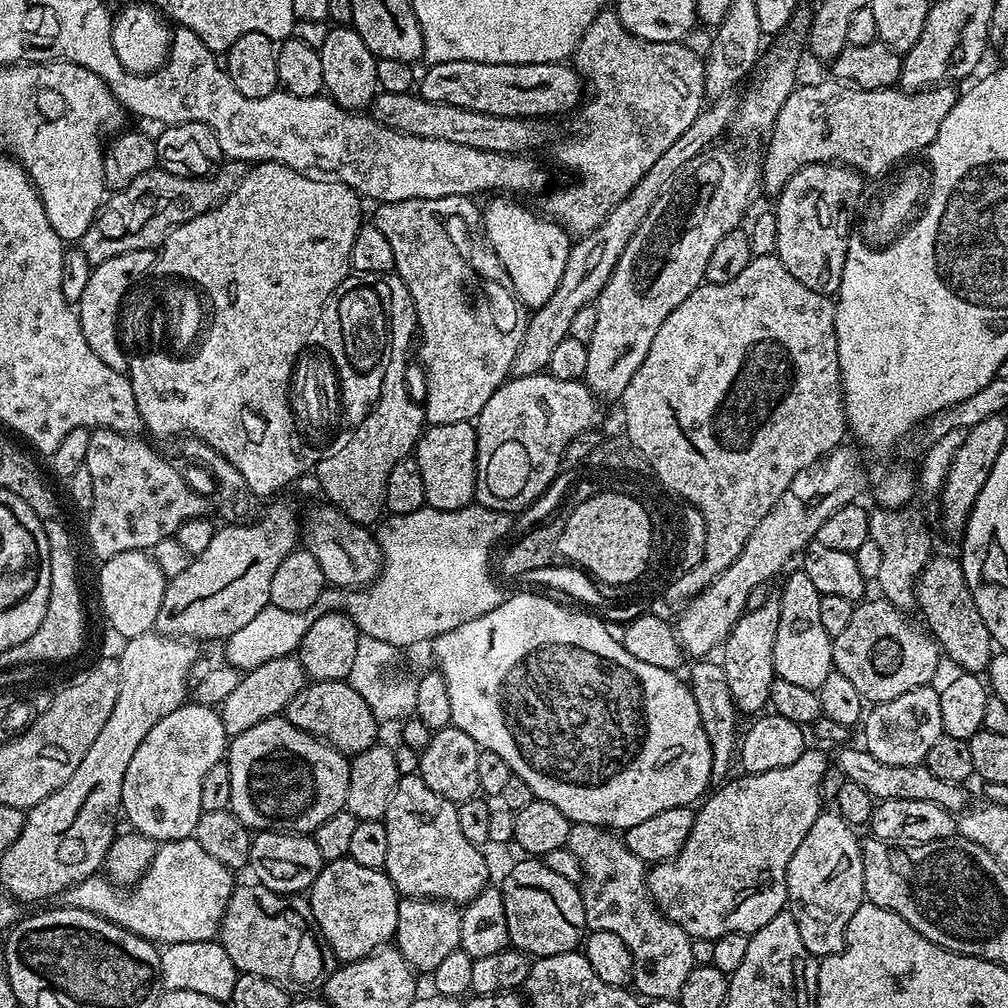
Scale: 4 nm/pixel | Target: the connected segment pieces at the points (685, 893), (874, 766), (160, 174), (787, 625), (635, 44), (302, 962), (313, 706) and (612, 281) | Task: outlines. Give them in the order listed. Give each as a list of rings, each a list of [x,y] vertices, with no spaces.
[[[805,750],[802,758],[798,758],[798,762],[790,762],[790,766],[782,766],[782,770],[766,770],[755,774],[744,774],[741,775],[741,780],[732,778],[719,785],[699,805],[696,812],[696,821],[690,830],[690,838],[686,838],[686,846],[682,846],[682,850],[678,850],[674,859],[666,860],[662,864],[651,865],[648,872],[648,892],[652,895],[652,901],[656,903],[657,908],[664,913],[666,918],[670,918],[670,922],[682,926],[682,930],[686,930],[688,936],[698,940],[717,940],[722,938],[722,934],[738,934],[739,932],[751,934],[762,926],[766,926],[766,922],[770,922],[770,918],[774,918],[779,912],[785,911],[788,903],[787,866],[790,865],[790,858],[793,857],[803,838],[809,833],[815,819],[822,813],[820,787],[822,786],[822,778],[828,772],[829,767],[830,756],[827,756],[826,753]]]
[[[844,746],[837,751],[841,752],[834,756],[835,767],[842,770],[847,783],[862,786],[862,790],[866,790],[866,794],[870,794],[873,801],[902,798],[906,802],[934,802],[934,806],[942,806],[953,814],[959,814],[969,807],[970,801],[968,801],[967,792],[969,789],[965,785],[937,778],[935,774],[930,774],[930,770],[925,764],[886,766],[886,762],[878,762],[878,758],[874,758],[874,754],[870,754],[867,748],[863,746],[850,747]]]
[[[225,159],[220,169],[213,172],[210,178],[170,174],[159,166],[150,169],[146,174],[138,174],[138,178],[134,178],[134,182],[130,182],[130,186],[119,193],[120,208],[105,207],[79,240],[78,247],[93,266],[106,262],[106,258],[114,258],[114,254],[126,254],[126,250],[159,249],[165,238],[178,226],[190,222],[190,218],[198,218],[198,214],[206,214],[211,208],[217,208],[239,186],[245,171],[245,161]]]
[[[803,570],[796,572],[789,571],[783,577],[784,589],[778,592],[780,598],[780,617],[778,618],[778,638],[774,638],[774,670],[779,679],[786,682],[794,682],[798,686],[806,686],[806,690],[816,692],[830,678],[832,673],[832,637],[826,634],[826,629],[822,626],[818,602],[821,595],[818,586],[806,578]]]
[[[614,10],[602,11],[596,15],[594,22],[590,22],[576,47],[574,64],[577,69],[582,70],[587,91],[590,93],[582,108],[584,120],[588,123],[588,132],[581,136],[572,136],[569,140],[561,139],[556,156],[580,177],[576,184],[562,189],[561,192],[549,191],[543,197],[545,200],[542,212],[547,219],[561,224],[565,232],[581,237],[593,232],[634,190],[634,186],[642,182],[642,176],[650,170],[650,166],[654,166],[654,162],[658,162],[658,158],[662,158],[669,146],[681,134],[686,134],[686,130],[690,130],[690,122],[694,122],[694,118],[698,118],[698,114],[706,107],[706,74],[703,59],[688,49],[684,42],[646,42],[630,34],[630,30],[622,26]]]
[[[255,882],[237,883],[233,887],[226,914],[220,923],[218,942],[224,947],[226,954],[230,954],[230,962],[234,962],[237,973],[258,974],[285,986],[297,984],[298,987],[304,988],[316,979],[319,981],[321,977],[328,977],[338,967],[336,955],[330,950],[314,918],[311,903],[303,895],[283,896]]]
[[[314,680],[305,683],[294,698],[290,698],[286,719],[298,730],[310,733],[345,754],[355,754],[377,743],[378,721],[361,694],[347,680]]]
[[[713,146],[703,154],[693,156],[686,166],[672,180],[671,186],[661,194],[658,202],[650,206],[650,214],[638,226],[634,238],[622,250],[622,258],[618,258],[618,266],[614,266],[614,274],[606,282],[602,294],[596,299],[598,323],[594,326],[594,338],[588,343],[586,358],[586,374],[583,383],[601,402],[607,400],[623,401],[626,386],[630,386],[630,378],[638,374],[638,366],[646,362],[646,354],[650,354],[650,342],[658,335],[662,322],[690,298],[690,294],[698,285],[705,283],[706,262],[710,262],[710,254],[714,254],[714,246],[726,238],[735,228],[745,222],[744,215],[756,196],[756,188],[761,187],[762,176],[752,164],[743,164],[732,152],[721,146]]]

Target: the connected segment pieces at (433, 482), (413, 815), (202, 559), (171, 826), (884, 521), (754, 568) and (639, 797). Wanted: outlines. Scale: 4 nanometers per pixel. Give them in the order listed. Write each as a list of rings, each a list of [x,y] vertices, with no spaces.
[[[471,420],[466,422],[446,422],[425,427],[414,449],[418,470],[422,470],[424,483],[424,502],[427,507],[437,508],[440,512],[453,512],[469,507],[476,495],[476,426]]]
[[[417,774],[414,776],[401,776],[398,786],[394,790],[394,798],[390,798],[390,806],[384,815],[384,825],[386,826],[387,853],[386,862],[383,871],[387,872],[390,882],[395,886],[397,893],[401,897],[407,898],[416,896],[419,900],[446,900],[450,904],[463,906],[469,904],[483,888],[489,887],[488,880],[488,860],[483,855],[481,849],[474,846],[474,842],[468,841],[462,834],[462,830],[458,826],[458,810],[456,805],[450,803],[446,798],[442,798],[442,794],[434,794],[434,790],[430,790],[430,786],[426,786],[426,782],[422,782],[422,778]]]
[[[272,504],[269,508],[267,505],[266,511],[254,524],[229,524],[217,527],[214,538],[210,538],[210,546],[206,546],[206,550],[202,550],[202,554],[191,557],[186,570],[182,570],[182,574],[178,574],[178,578],[165,583],[164,593],[162,594],[162,606],[158,609],[155,631],[159,632],[161,636],[183,638],[197,642],[203,642],[203,640],[227,641],[228,637],[234,634],[234,630],[242,630],[242,626],[246,626],[246,622],[250,622],[250,618],[254,618],[254,614],[258,614],[258,610],[269,607],[270,581],[274,579],[274,570],[278,570],[278,566],[282,564],[282,558],[286,558],[291,552],[297,551],[298,541],[301,539],[301,536],[301,521],[298,519],[298,516],[296,520],[296,512],[288,504]]]
[[[186,702],[174,714],[166,714],[146,738],[142,738],[142,746],[138,746],[134,758],[130,758],[130,766],[126,766],[126,774],[122,778],[122,798],[120,807],[123,815],[135,831],[141,832],[157,842],[169,840],[187,840],[198,826],[198,818],[202,812],[202,778],[206,770],[214,766],[214,762],[225,759],[230,737],[222,726],[222,718],[215,707],[207,704]]]
[[[905,506],[895,510],[891,508],[877,507],[870,515],[870,538],[882,552],[882,563],[874,581],[875,587],[880,587],[879,595],[901,610],[911,609],[916,603],[916,580],[922,574],[928,561],[934,555],[932,549],[932,536],[928,533],[928,524],[920,512],[915,512],[915,507]]]
[[[845,442],[799,472],[782,494],[782,498],[778,498],[770,514],[766,514],[766,518],[758,522],[754,534],[750,534],[736,561],[710,587],[702,589],[681,607],[684,609],[681,610],[680,617],[674,620],[674,627],[676,637],[689,657],[704,658],[715,653],[712,651],[715,648],[717,651],[723,645],[729,630],[744,615],[750,590],[754,590],[754,586],[759,584],[768,584],[771,576],[779,577],[789,567],[788,559],[795,552],[796,555],[803,553],[815,541],[822,522],[826,522],[826,518],[830,518],[834,510],[842,510],[842,506],[853,503],[859,497],[856,495],[864,488],[864,464],[855,450],[857,451],[851,443]]]
[[[524,591],[528,592],[520,592],[509,600],[508,597],[501,599],[500,604],[494,606],[494,610],[478,618],[470,618],[462,622],[462,626],[431,641],[430,648],[436,655],[435,667],[444,675],[450,692],[451,727],[466,730],[466,734],[474,738],[480,749],[494,750],[494,754],[500,755],[506,766],[510,766],[512,775],[522,778],[522,782],[530,786],[535,799],[550,802],[550,806],[558,806],[558,810],[566,814],[569,822],[600,824],[604,828],[623,830],[630,826],[638,826],[638,822],[646,822],[646,818],[654,818],[654,814],[662,814],[662,810],[695,805],[710,788],[712,747],[706,738],[698,706],[694,706],[692,691],[687,683],[681,677],[679,680],[676,672],[658,670],[658,666],[650,666],[647,662],[634,658],[634,654],[630,654],[630,650],[626,650],[617,637],[616,640],[612,637],[613,629],[600,616],[588,610],[577,610],[575,607],[563,608],[562,605],[555,604],[551,600],[553,597],[548,594],[535,596],[532,593],[535,591]]]

